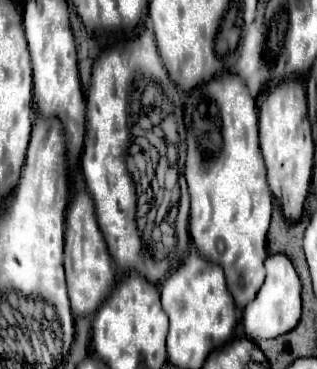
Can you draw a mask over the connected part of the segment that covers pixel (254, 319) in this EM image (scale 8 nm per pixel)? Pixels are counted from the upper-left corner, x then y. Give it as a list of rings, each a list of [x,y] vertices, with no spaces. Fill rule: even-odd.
[[[271,254],[265,260],[267,278],[257,296],[243,308],[243,330],[247,338],[259,340],[259,338],[277,338],[289,330],[293,330],[301,316],[301,282],[299,276],[291,264],[291,260],[285,254]]]

